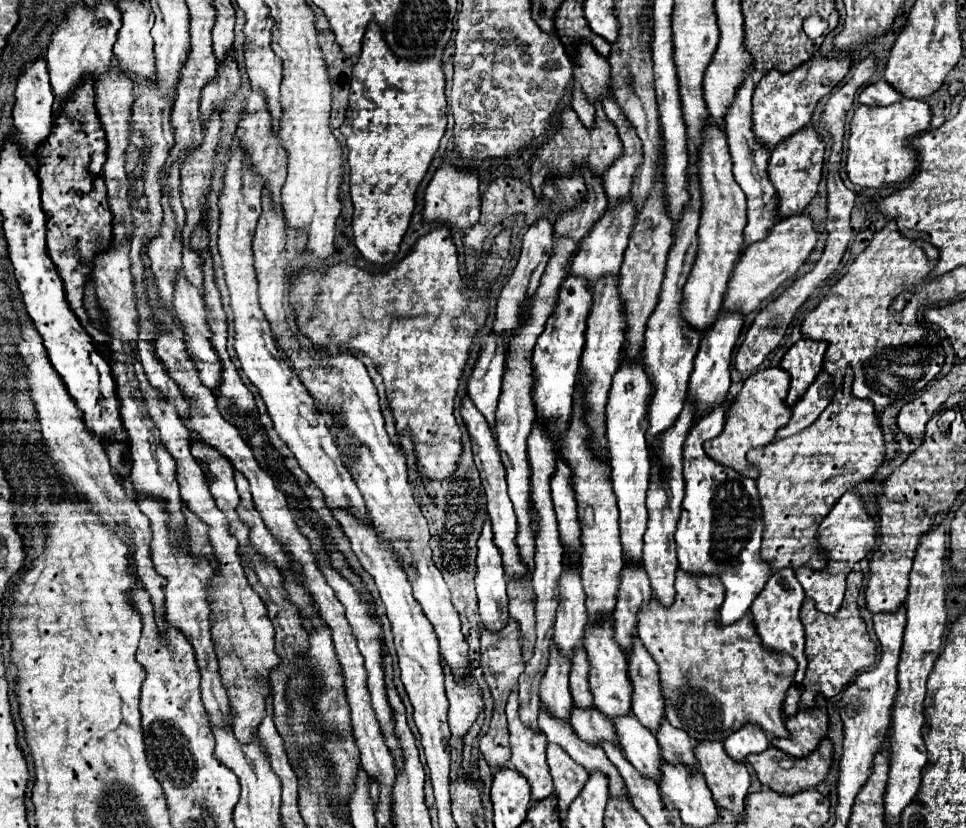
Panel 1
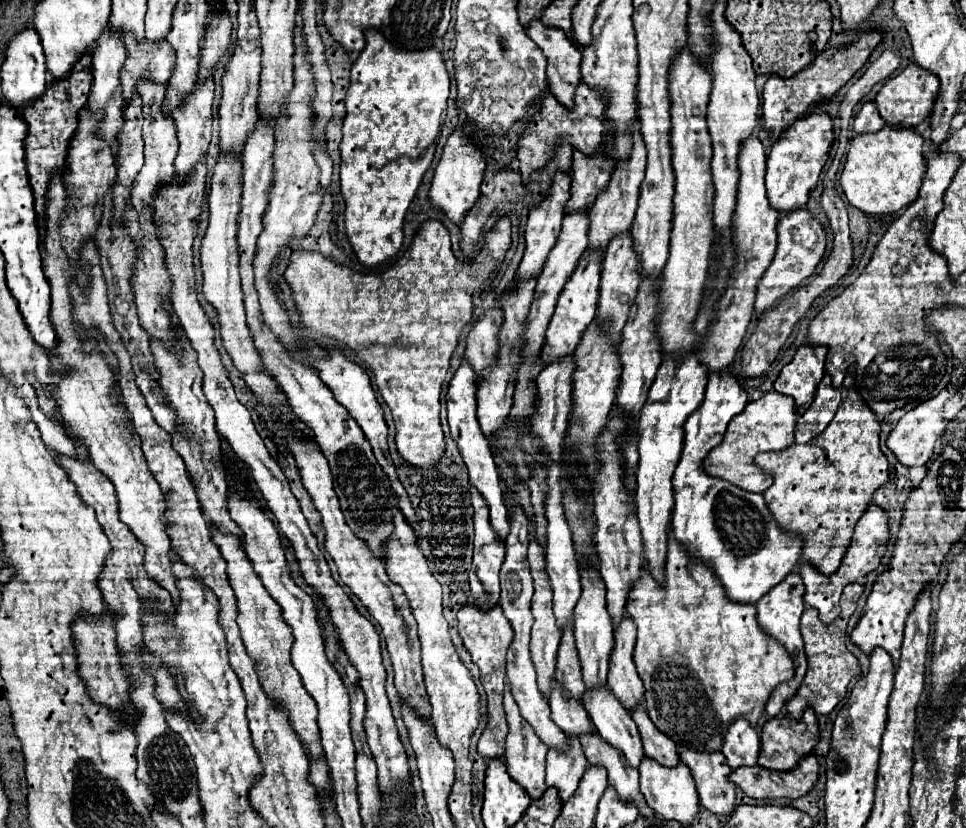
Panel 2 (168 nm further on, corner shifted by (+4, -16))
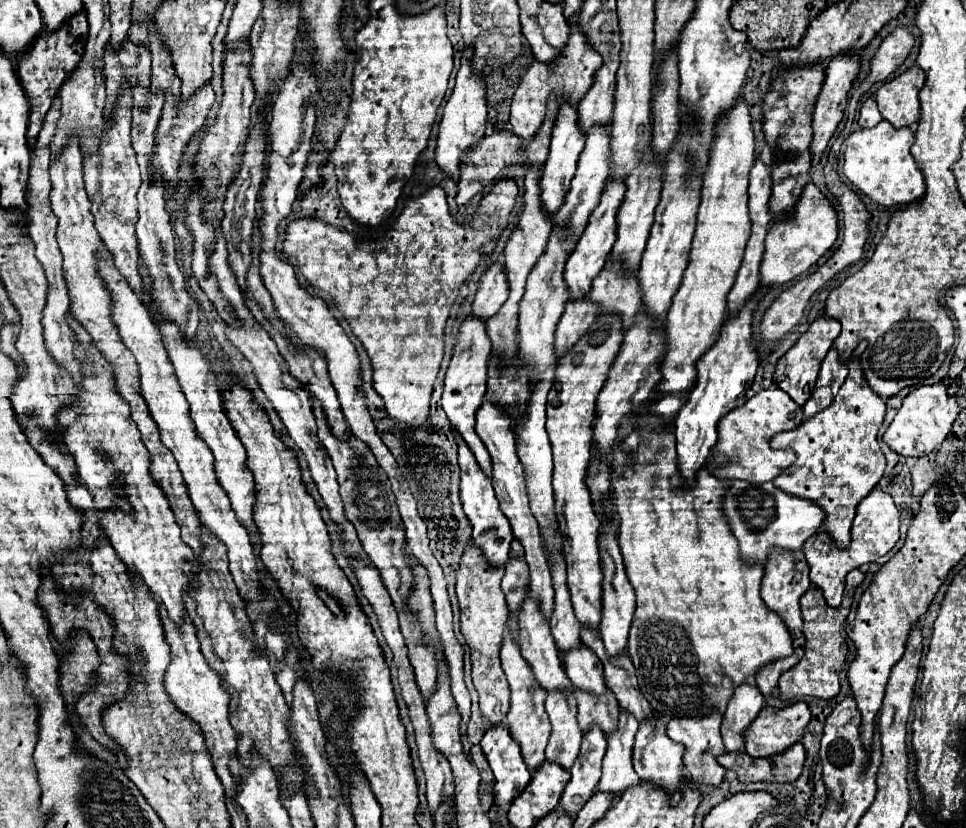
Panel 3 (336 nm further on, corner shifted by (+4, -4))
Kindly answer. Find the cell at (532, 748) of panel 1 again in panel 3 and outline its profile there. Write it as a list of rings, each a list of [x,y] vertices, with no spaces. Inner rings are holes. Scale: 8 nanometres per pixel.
[[[509,632],[505,634],[503,644],[501,644],[501,666],[505,670],[509,690],[511,690],[511,708],[507,712],[507,726],[511,730],[511,736],[521,744],[523,758],[525,758],[529,770],[535,770],[537,766],[543,764],[545,746],[547,746],[549,732],[551,732],[551,722],[545,712],[547,692],[543,692],[543,688],[539,688],[539,684],[535,684],[535,676],[531,676],[531,666],[521,656],[519,644],[515,644],[515,640],[511,640]]]

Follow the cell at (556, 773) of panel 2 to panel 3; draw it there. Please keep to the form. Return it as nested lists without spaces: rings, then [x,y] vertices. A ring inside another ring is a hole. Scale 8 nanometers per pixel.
[[[547,696],[545,710],[553,724],[545,758],[561,764],[565,770],[571,770],[583,738],[583,730],[577,724],[575,696]]]

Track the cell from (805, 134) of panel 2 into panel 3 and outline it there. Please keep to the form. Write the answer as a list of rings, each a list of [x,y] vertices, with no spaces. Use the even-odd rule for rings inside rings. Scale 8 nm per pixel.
[[[851,52],[851,56],[835,56],[837,60],[829,60],[827,70],[825,70],[825,82],[821,88],[821,94],[815,102],[815,112],[813,112],[813,142],[811,142],[811,154],[813,154],[813,166],[819,164],[819,158],[823,150],[827,148],[827,142],[837,130],[837,124],[843,118],[843,110],[847,106],[847,96],[853,86],[853,82],[859,76],[861,70],[861,56],[859,52]]]

